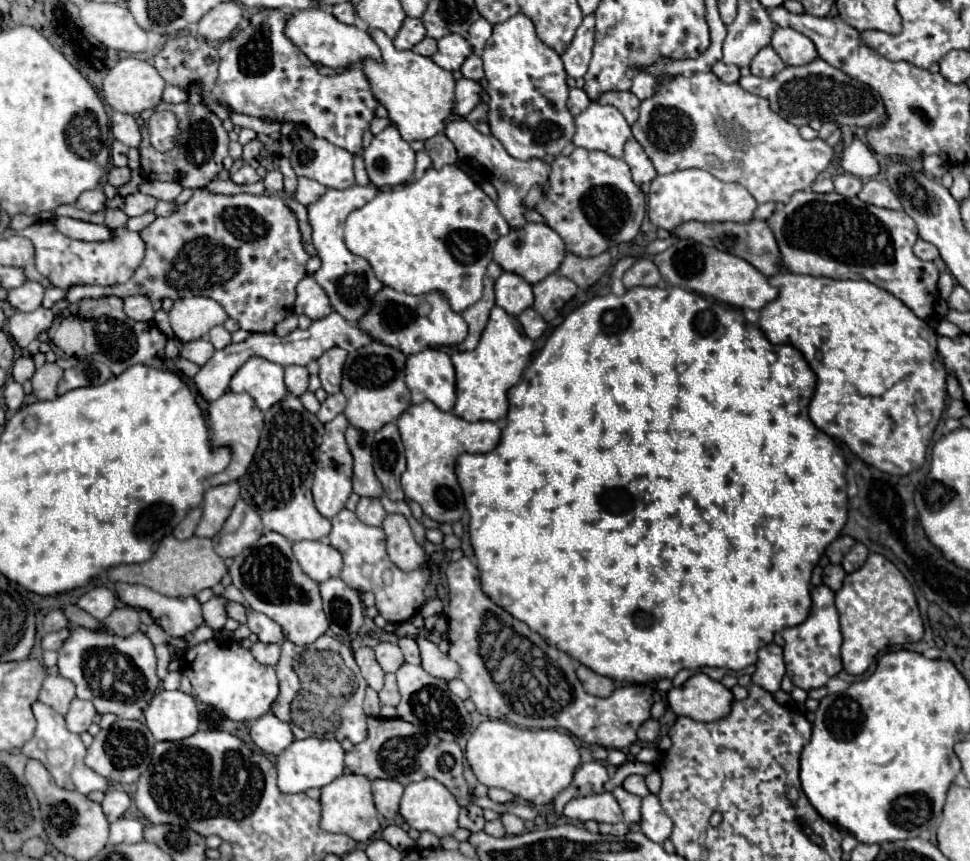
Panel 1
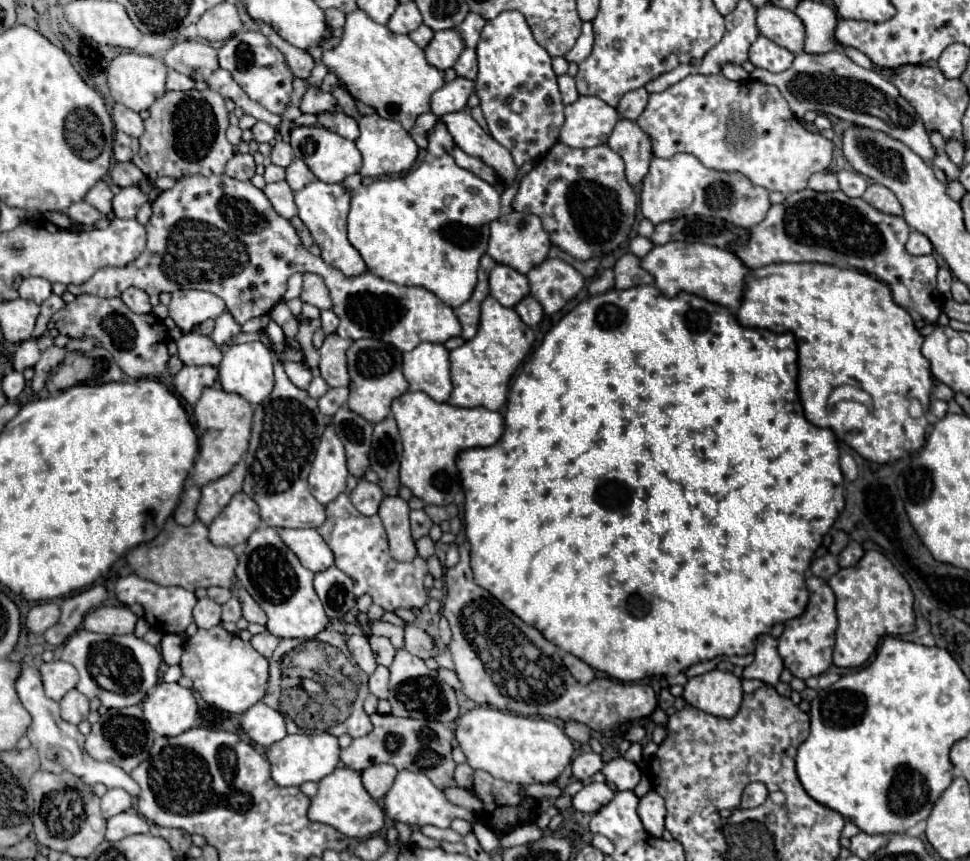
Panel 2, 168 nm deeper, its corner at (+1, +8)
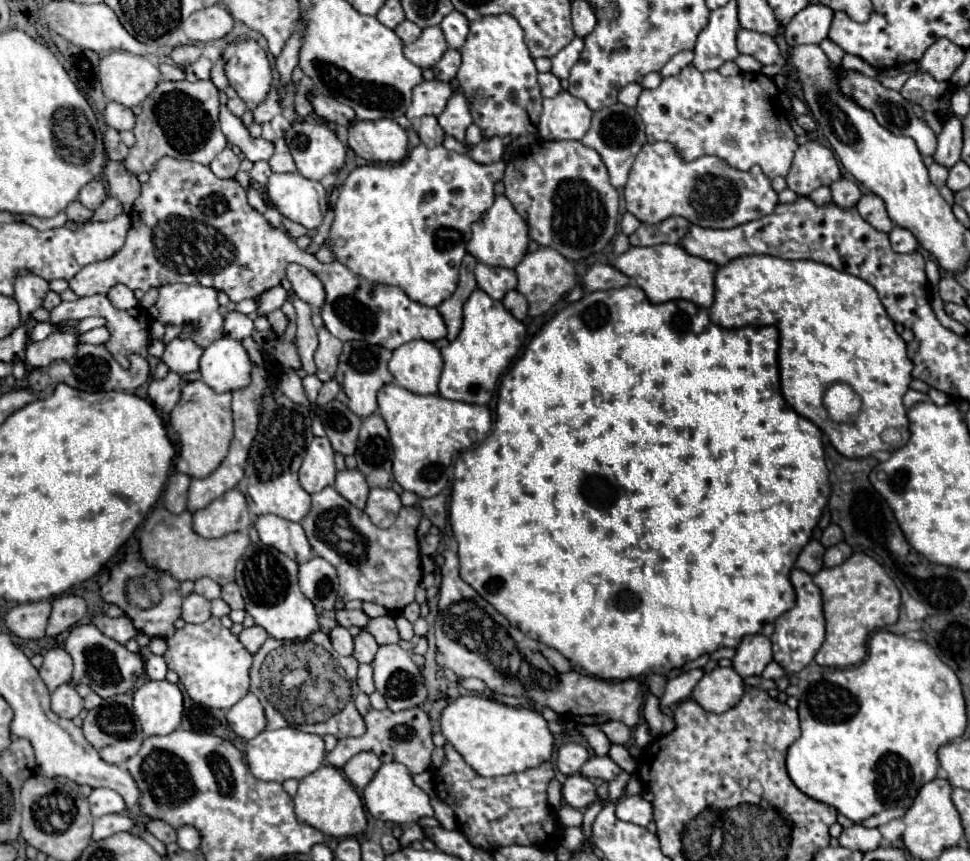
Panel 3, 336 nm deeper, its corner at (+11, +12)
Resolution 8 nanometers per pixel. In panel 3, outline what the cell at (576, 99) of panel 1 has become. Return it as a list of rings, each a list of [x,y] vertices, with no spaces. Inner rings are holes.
[[[551,72],[539,74],[539,86],[541,86],[541,94],[543,94],[545,98],[551,98],[551,96],[555,96],[555,94],[561,92],[559,78],[557,78],[555,74],[551,74]]]

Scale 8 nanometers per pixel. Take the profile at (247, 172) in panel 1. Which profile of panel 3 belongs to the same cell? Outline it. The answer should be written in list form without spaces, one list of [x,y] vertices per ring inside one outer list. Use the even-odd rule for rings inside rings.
[[[225,148],[223,152],[219,152],[213,162],[209,164],[209,168],[213,170],[213,174],[217,178],[233,178],[235,172],[239,170],[239,158],[231,152],[231,148]]]

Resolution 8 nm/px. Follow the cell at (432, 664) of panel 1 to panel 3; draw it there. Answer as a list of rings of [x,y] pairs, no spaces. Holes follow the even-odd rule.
[[[379,616],[371,618],[365,630],[377,640],[377,644],[397,644],[399,642],[399,632],[395,626],[395,620],[391,616]]]

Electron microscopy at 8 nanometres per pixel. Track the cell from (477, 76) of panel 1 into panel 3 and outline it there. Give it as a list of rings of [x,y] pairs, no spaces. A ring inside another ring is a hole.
[[[447,50],[443,54],[443,58],[433,66],[435,80],[451,82],[457,76],[459,66],[461,66],[461,54],[459,54],[459,50]]]

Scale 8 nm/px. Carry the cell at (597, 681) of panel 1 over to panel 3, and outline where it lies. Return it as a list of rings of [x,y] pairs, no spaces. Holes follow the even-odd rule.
[[[539,646],[539,652],[549,660],[549,664],[553,668],[557,668],[557,672],[569,672],[571,670],[571,664],[565,656],[561,656],[557,650],[549,648],[549,646]]]

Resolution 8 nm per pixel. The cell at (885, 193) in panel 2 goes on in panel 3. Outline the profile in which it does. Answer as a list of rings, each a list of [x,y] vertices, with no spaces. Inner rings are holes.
[[[875,194],[861,196],[861,200],[857,204],[857,210],[863,216],[863,220],[873,224],[873,228],[877,228],[879,232],[885,232],[885,234],[891,232],[893,222],[889,220],[885,204],[883,204],[883,200],[879,196],[875,196]]]

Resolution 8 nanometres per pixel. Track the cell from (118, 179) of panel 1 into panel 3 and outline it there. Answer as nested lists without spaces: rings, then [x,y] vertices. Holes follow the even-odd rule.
[[[107,162],[105,166],[105,178],[109,184],[109,196],[121,200],[125,214],[131,212],[135,198],[141,192],[141,184],[135,174],[131,174],[123,162]]]

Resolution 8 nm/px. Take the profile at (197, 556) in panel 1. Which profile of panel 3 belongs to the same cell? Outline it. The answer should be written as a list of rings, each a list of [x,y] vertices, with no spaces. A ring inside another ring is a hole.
[[[163,506],[151,510],[151,514],[145,520],[145,526],[139,532],[139,540],[141,540],[141,554],[149,566],[169,572],[179,582],[199,580],[207,576],[215,580],[219,586],[225,586],[235,580],[235,564],[243,556],[245,548],[251,544],[251,538],[245,532],[231,532],[227,536],[213,540],[197,536],[197,532],[193,530],[191,512],[185,510],[173,516]]]

